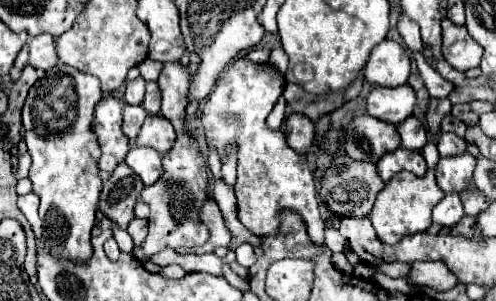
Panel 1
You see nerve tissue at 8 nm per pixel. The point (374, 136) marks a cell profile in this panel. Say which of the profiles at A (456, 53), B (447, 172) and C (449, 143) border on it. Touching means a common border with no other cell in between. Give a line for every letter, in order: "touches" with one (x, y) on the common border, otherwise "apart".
A: apart
B: apart
C: apart

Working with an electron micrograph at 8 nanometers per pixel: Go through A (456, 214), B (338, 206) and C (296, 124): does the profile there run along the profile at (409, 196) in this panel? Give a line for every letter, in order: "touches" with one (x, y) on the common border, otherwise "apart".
A: touches (434, 206)
B: touches (375, 198)
C: apart

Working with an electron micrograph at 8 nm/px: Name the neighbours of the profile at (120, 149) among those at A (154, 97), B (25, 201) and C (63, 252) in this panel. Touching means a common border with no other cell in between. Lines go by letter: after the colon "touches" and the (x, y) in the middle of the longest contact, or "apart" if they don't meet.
A: apart
B: apart
C: touches (96, 136)

